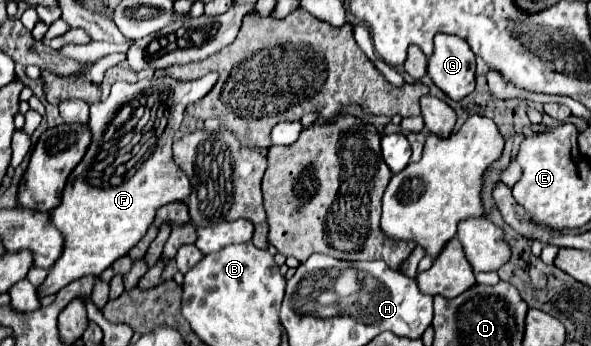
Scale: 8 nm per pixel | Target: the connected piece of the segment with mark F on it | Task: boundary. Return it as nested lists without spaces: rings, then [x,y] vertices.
[[[210,72],[196,80],[152,76],[134,84],[114,82],[112,92],[106,100],[90,104],[90,146],[80,164],[70,172],[60,204],[50,210],[50,222],[62,232],[64,248],[60,258],[50,268],[46,280],[38,286],[38,298],[56,294],[60,288],[82,276],[104,272],[104,268],[108,268],[116,258],[128,254],[130,248],[136,246],[136,242],[146,234],[148,226],[156,216],[156,208],[168,202],[188,200],[190,180],[180,168],[176,168],[172,160],[172,140],[184,120],[188,104],[202,100],[214,88],[216,82],[218,72]]]

